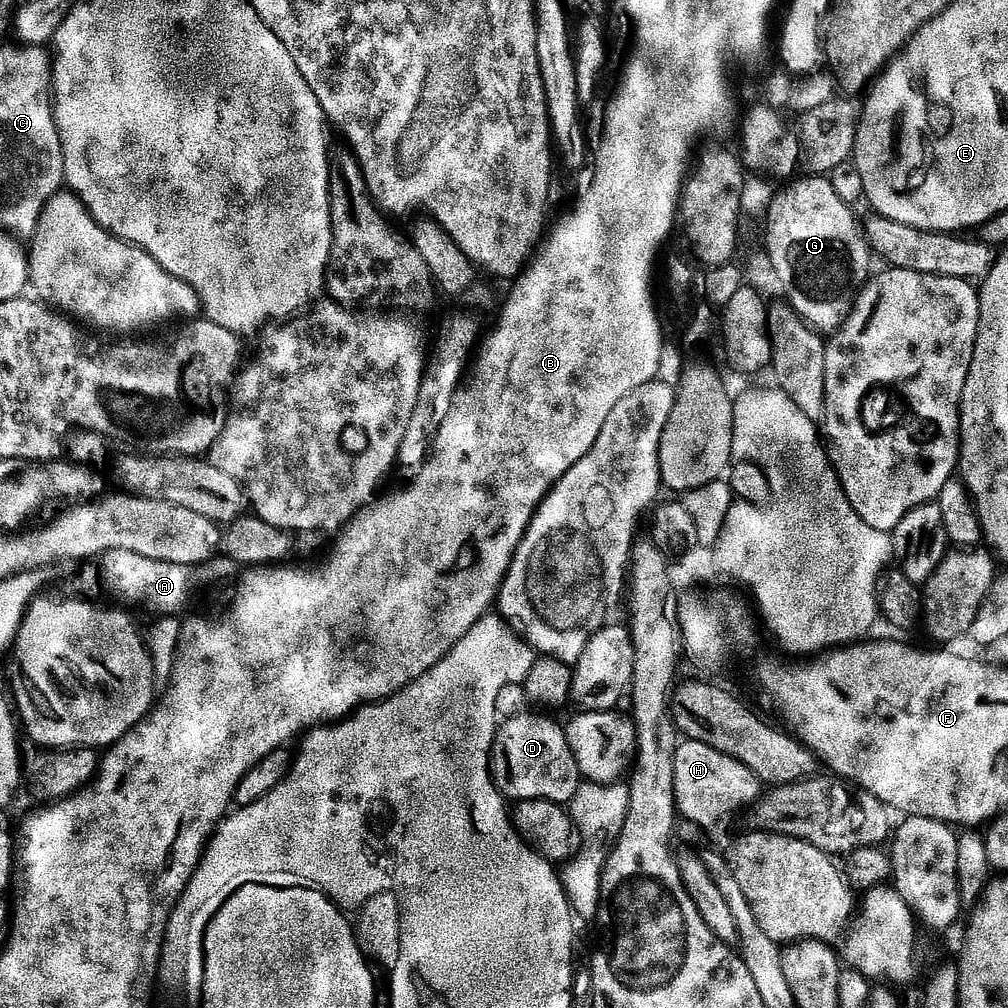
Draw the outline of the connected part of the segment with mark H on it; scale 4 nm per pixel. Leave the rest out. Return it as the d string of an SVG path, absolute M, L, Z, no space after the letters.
M683 739L674 754L671 755L670 773L673 778L672 788L678 788L674 796L680 796L677 806L684 806L683 817L691 823L695 818L704 818L700 814L702 804L716 804L720 798L726 804L736 804L743 809L748 800L755 801L760 794L760 782L752 775L749 768L736 759L718 751L716 748L696 740Z

